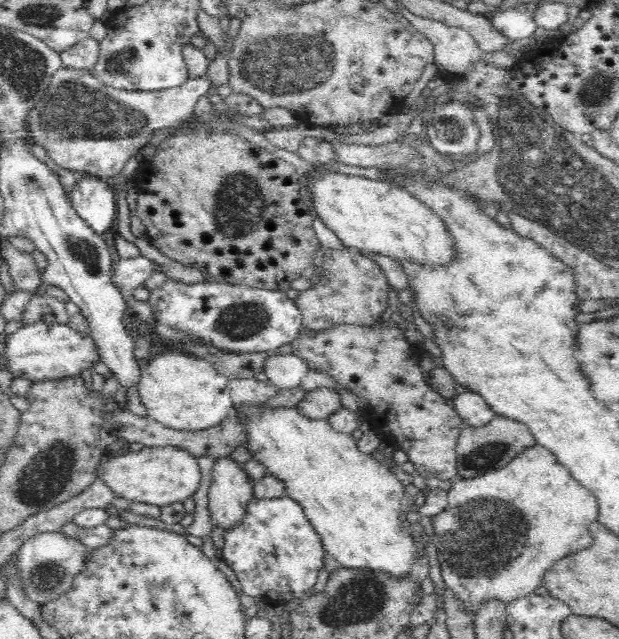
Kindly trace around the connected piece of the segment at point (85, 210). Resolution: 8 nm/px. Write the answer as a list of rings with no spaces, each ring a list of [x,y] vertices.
[[[85,172],[78,176],[70,194],[73,209],[97,235],[103,235],[117,217],[116,191],[101,177]]]

